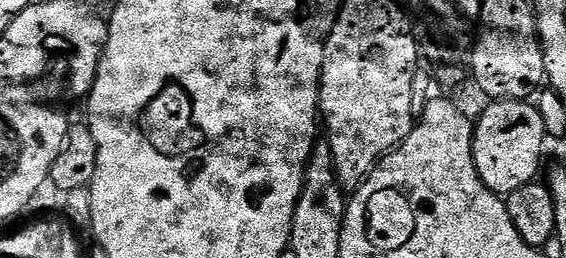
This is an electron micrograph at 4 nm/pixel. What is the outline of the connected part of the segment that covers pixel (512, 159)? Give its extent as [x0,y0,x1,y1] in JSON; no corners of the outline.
[474,100,548,195]

